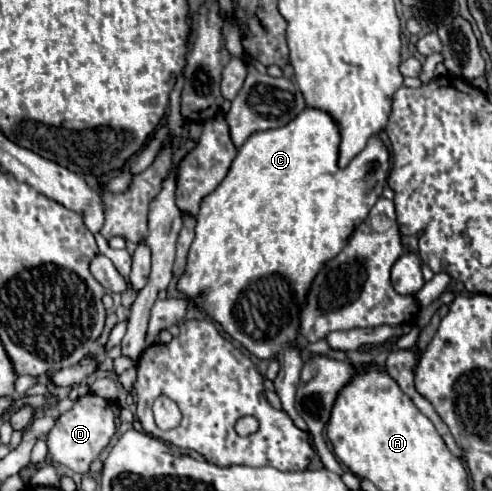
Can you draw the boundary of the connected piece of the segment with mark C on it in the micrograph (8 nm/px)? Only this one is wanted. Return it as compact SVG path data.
M311 107L281 129L253 133L237 151L227 177L213 193L203 197L195 217L195 239L187 255L187 265L177 281L177 291L189 297L195 307L205 311L249 353L259 359L279 359L281 371L275 379L275 391L285 413L305 433L309 433L309 427L295 411L295 389L303 367L299 349L295 349L299 311L301 305L305 305L313 277L347 245L353 229L367 217L369 209L379 199L389 173L389 153L379 137L373 137L365 151L345 169L337 167L339 141L337 123L327 113Z

